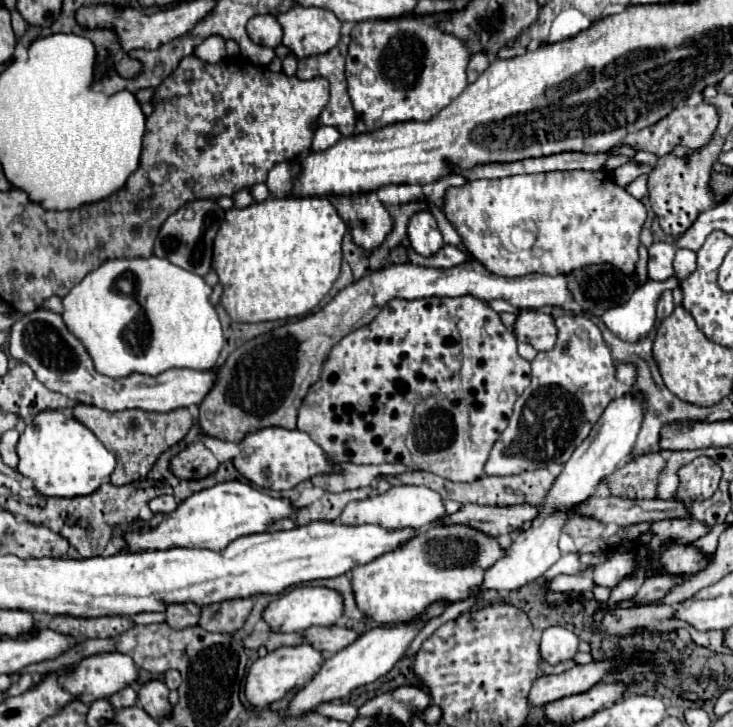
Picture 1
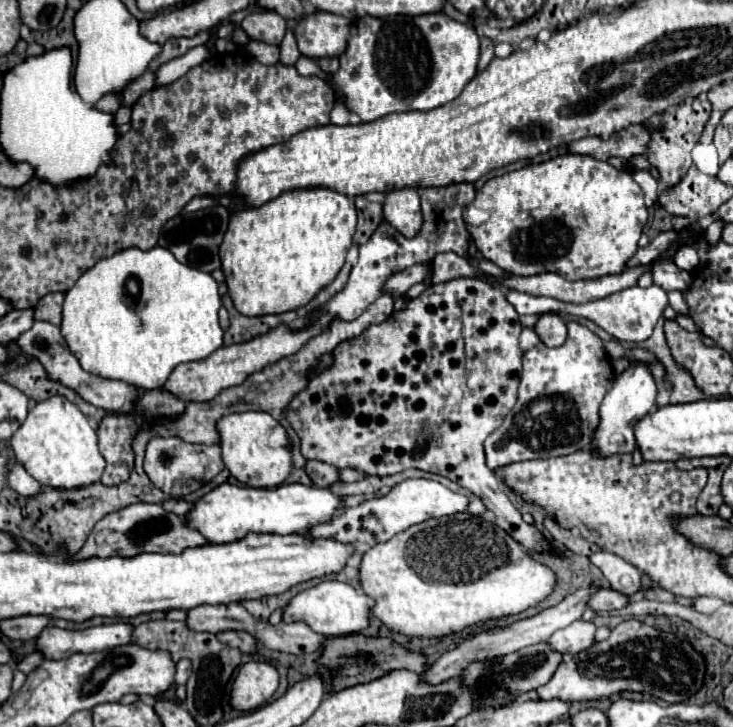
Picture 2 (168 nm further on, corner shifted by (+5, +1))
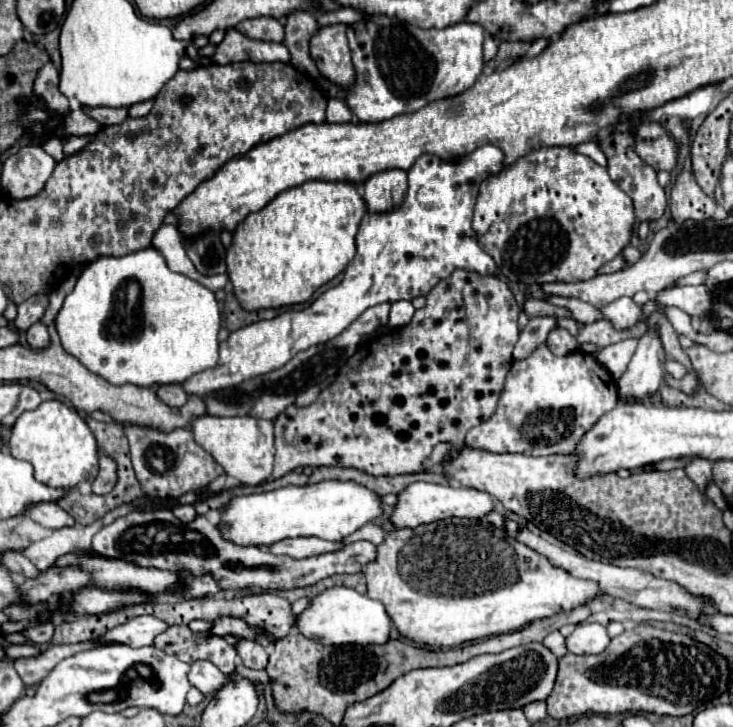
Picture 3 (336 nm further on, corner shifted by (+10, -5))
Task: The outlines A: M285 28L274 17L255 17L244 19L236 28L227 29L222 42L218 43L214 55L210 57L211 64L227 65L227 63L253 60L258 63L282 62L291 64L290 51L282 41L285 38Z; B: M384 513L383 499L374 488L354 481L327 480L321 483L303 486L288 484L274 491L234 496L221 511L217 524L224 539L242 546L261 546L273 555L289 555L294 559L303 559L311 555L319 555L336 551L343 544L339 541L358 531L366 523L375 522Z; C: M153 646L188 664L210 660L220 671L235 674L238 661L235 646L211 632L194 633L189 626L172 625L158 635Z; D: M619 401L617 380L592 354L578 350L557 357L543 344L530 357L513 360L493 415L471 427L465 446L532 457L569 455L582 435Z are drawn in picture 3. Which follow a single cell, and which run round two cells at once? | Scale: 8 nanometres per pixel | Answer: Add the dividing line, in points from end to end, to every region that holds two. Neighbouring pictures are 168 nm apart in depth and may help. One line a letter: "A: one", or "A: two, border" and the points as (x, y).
A: two, border (235, 30), (238, 30), (247, 38), (281, 42)
B: two, border (338, 542), (314, 536), (286, 537), (261, 546)
C: one
D: one

